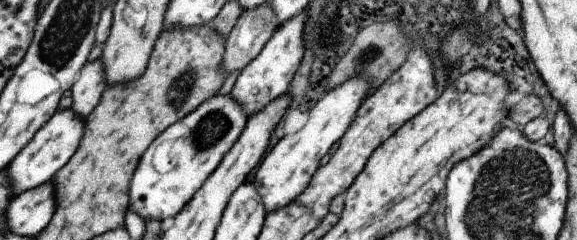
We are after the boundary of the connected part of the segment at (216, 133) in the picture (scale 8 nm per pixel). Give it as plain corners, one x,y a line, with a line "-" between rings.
214,94
166,127
141,154
129,180
128,205
143,221
173,217
213,173
246,124
242,107
229,95

